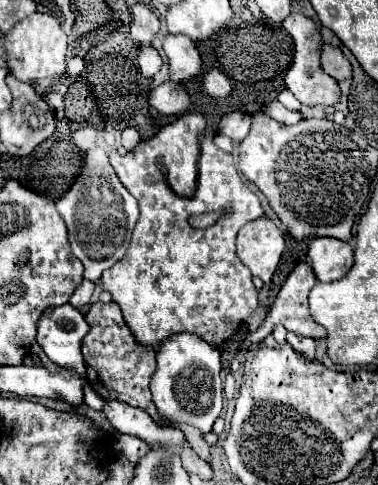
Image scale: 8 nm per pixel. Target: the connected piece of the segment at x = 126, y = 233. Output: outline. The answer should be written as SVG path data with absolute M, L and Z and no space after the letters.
M94 146L84 152L78 178L56 206L66 222L72 254L84 264L84 278L100 278L106 268L126 254L138 220L138 202L116 178L116 172L108 162L108 152L102 146Z

